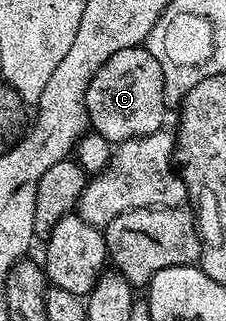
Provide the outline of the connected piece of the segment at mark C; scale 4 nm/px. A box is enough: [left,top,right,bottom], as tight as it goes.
[86,46,168,146]

